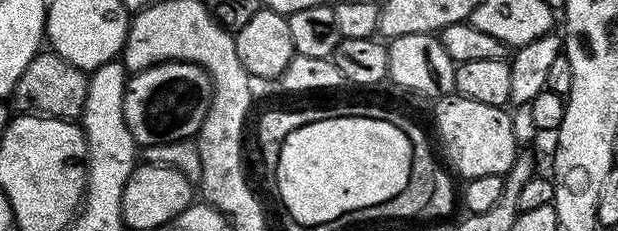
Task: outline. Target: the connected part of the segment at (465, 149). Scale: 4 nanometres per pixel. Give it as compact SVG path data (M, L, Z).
M457 95L437 98L435 105L438 106L434 109L434 125L438 128L442 149L450 160L449 168L459 178L506 174L520 155L520 146L516 135L512 135L512 116L503 106L476 103L476 99Z

